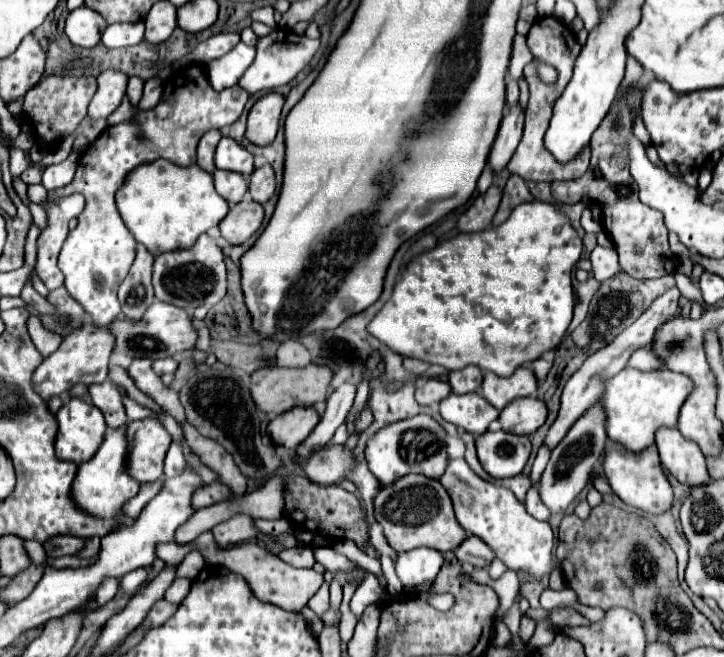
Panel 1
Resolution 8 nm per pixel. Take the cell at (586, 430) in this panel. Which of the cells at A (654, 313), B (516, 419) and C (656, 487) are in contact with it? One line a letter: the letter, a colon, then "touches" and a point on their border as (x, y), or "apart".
A: touches (574, 423)
B: apart
C: touches (603, 452)

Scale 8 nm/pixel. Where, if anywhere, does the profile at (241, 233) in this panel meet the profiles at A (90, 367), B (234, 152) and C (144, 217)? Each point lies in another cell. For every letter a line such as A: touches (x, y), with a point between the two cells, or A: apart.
A: apart
B: apart
C: touches (224, 216)

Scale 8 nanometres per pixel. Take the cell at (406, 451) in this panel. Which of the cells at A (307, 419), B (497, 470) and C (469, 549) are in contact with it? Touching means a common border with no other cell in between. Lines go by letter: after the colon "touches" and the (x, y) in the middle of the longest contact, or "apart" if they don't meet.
A: apart
B: apart
C: apart

